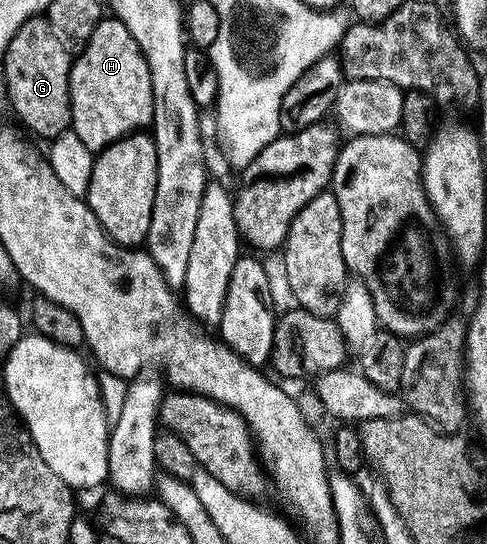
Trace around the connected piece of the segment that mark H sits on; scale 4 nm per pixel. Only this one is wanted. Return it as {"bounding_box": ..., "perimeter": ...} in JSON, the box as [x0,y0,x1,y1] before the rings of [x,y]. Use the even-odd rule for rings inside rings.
{"bounding_box":[69,16,153,152],"perimeter":[[[116,16],[102,17],[88,44],[72,59],[69,95],[71,129],[91,151],[100,152],[152,123],[153,93],[149,91],[147,60],[131,32]]]}

